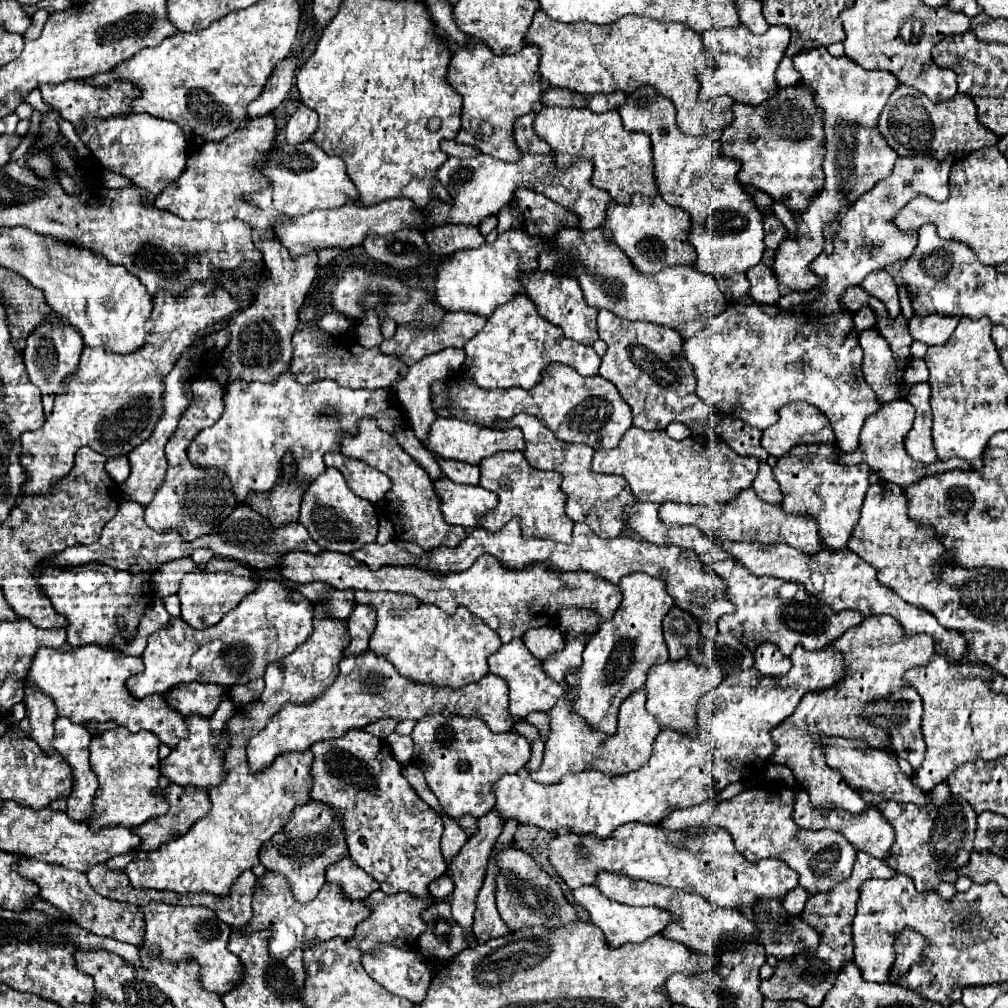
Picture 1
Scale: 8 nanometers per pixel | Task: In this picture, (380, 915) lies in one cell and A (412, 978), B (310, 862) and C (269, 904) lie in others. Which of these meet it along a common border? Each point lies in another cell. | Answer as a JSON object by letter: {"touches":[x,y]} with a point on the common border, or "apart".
{"A":{"touches":[392,945]},"B":"apart","C":{"touches":[362,920]}}

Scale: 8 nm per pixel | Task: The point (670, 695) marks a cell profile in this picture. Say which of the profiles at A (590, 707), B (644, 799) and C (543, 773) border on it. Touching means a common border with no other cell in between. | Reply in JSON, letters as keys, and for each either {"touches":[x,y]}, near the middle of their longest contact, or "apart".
{"A":{"touches":[649,668]},"B":{"touches":[696,714]},"C":{"touches":[649,711]}}

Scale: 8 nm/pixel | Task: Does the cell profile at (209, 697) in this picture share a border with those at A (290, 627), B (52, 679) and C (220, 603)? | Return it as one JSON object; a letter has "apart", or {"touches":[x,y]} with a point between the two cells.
{"A":{"touches":[199,682]},"B":{"touches":[173,708]},"C":"apart"}

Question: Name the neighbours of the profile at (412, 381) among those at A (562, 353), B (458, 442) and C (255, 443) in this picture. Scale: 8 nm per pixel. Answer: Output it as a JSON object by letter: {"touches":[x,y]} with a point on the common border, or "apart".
{"A":{"touches":[463,361]},"B":{"touches":[429,431]},"C":{"touches":[401,404]}}

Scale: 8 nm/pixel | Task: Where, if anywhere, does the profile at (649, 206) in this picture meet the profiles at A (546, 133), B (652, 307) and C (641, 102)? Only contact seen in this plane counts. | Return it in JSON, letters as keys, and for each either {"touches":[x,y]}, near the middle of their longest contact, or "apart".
{"A":{"touches":[632,195]},"B":{"touches":[633,263]},"C":{"touches":[690,221]}}

